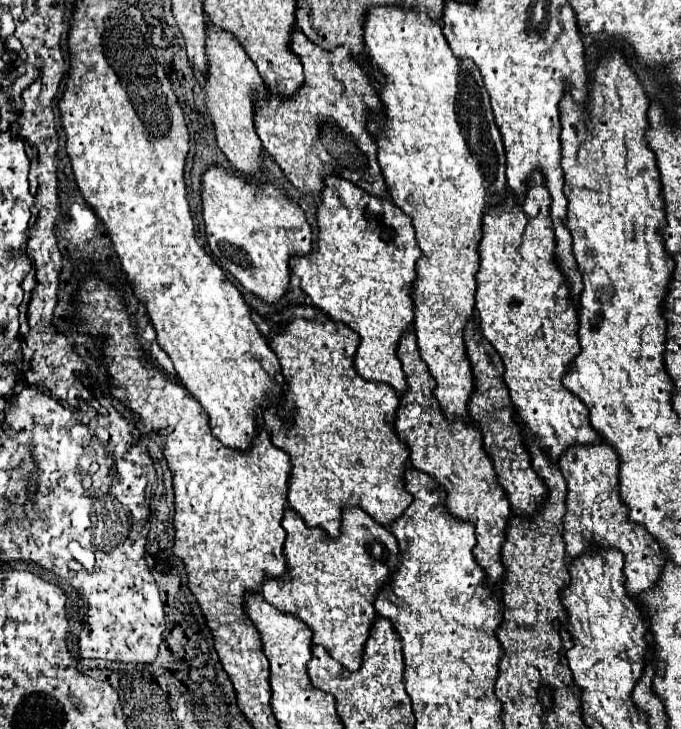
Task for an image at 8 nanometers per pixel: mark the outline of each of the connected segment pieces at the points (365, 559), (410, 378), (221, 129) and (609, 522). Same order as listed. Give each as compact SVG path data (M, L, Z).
M291 508L285 510L281 526L285 528L285 544L283 544L283 556L287 560L287 570L279 578L265 578L261 586L263 598L273 604L279 610L291 612L299 616L313 632L313 642L327 648L327 652L343 664L347 670L359 670L361 666L361 654L363 646L371 632L371 622L375 622L375 594L381 586L385 586L391 578L391 570L397 568L397 556L399 548L395 542L395 536L389 534L389 530L381 524L377 524L365 510L351 508L343 510L343 520L339 528L337 538L329 538L323 528L311 528L305 524L305 520Z
M413 326L403 334L403 340L399 340L397 356L403 364L403 372L407 374L405 378L407 390L401 394L399 410L395 414L395 430L411 452L409 454L411 464L417 470L435 478L447 490L447 510L455 518L475 524L477 544L473 548L473 554L477 564L487 572L487 582L497 590L495 584L503 580L503 570L505 570L501 564L499 550L505 540L511 506L505 490L497 482L491 458L487 458L483 450L481 432L469 426L469 422L463 422L463 418L453 418L449 422L447 416L443 414L433 394L435 380L429 374L423 358L419 356Z
M209 20L207 24L207 76L205 76L205 108L213 120L217 146L225 152L229 162L243 174L255 174L261 166L261 140L253 126L253 96L265 94L263 78L259 76L255 64L243 50L231 32L215 28Z
M605 440L599 446L577 446L575 450L569 450L559 458L559 468L567 480L567 512L563 516L563 540L567 558L573 560L579 554L583 554L589 544L609 546L621 550L625 556L625 576L627 576L627 592L631 598L637 600L637 596L643 590L649 590L655 586L655 580L659 580L661 568L665 564L663 548L651 534L647 534L645 526L639 526L635 522L629 522L627 518L627 504L621 502L619 490L617 490L617 470L619 470L619 454L613 446L609 446Z

